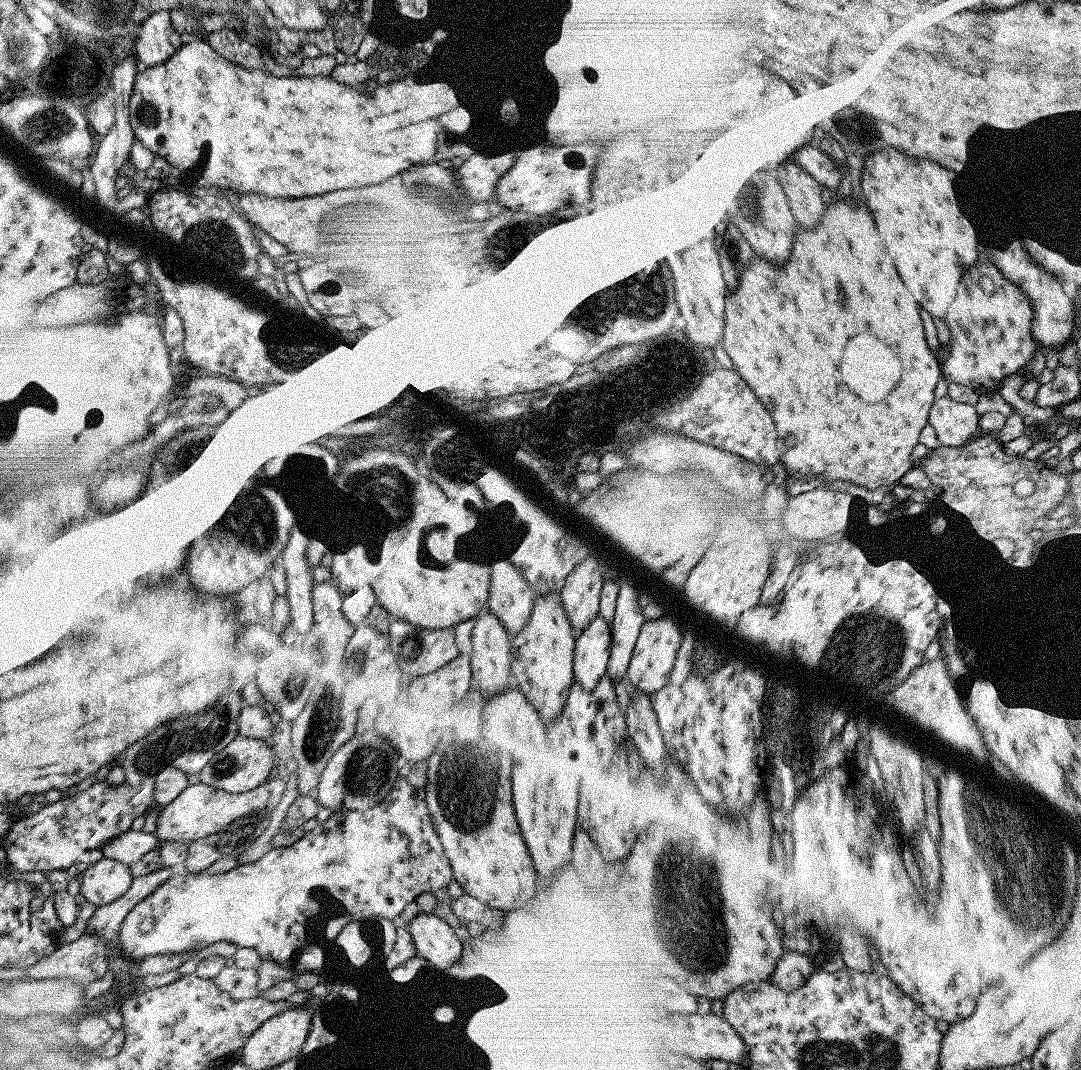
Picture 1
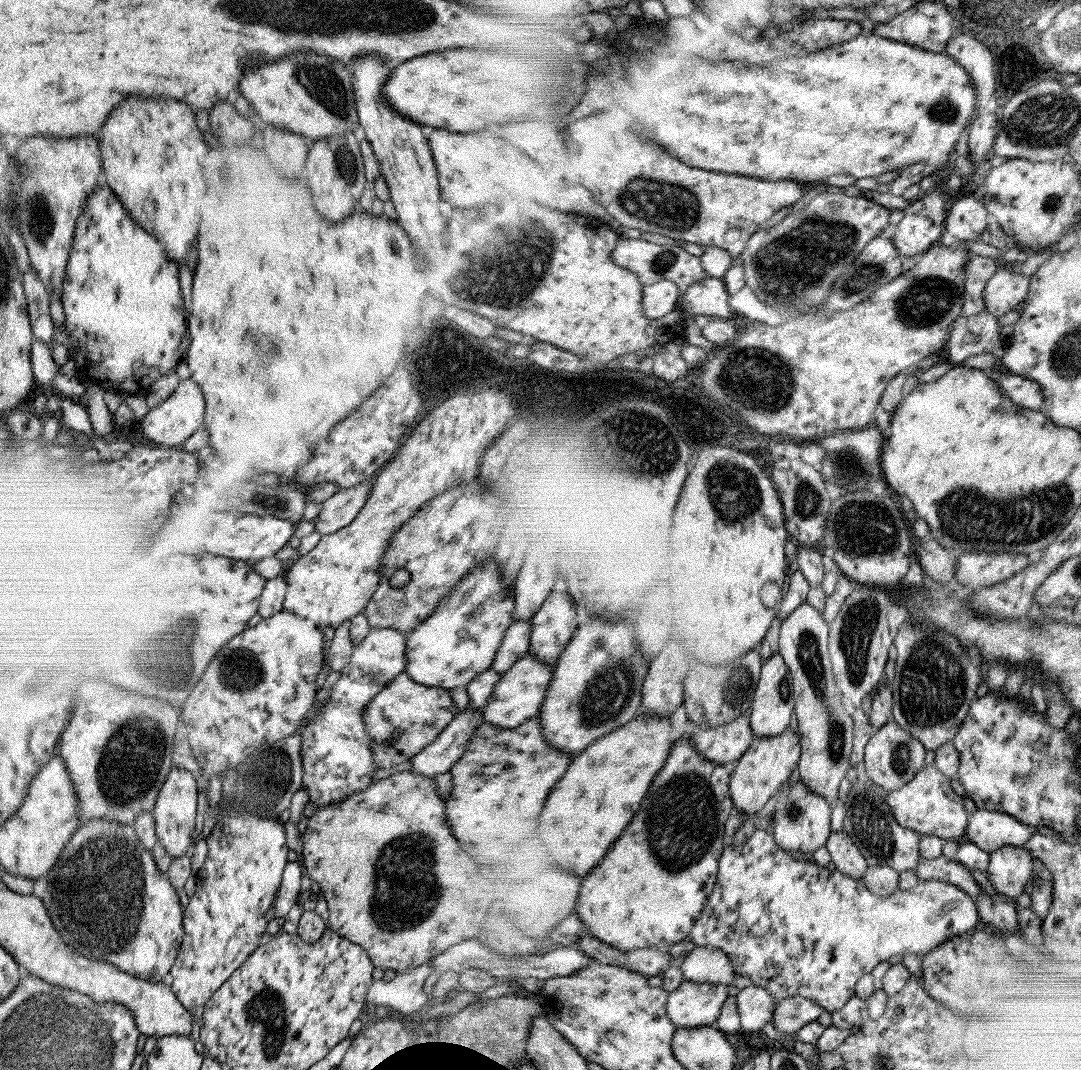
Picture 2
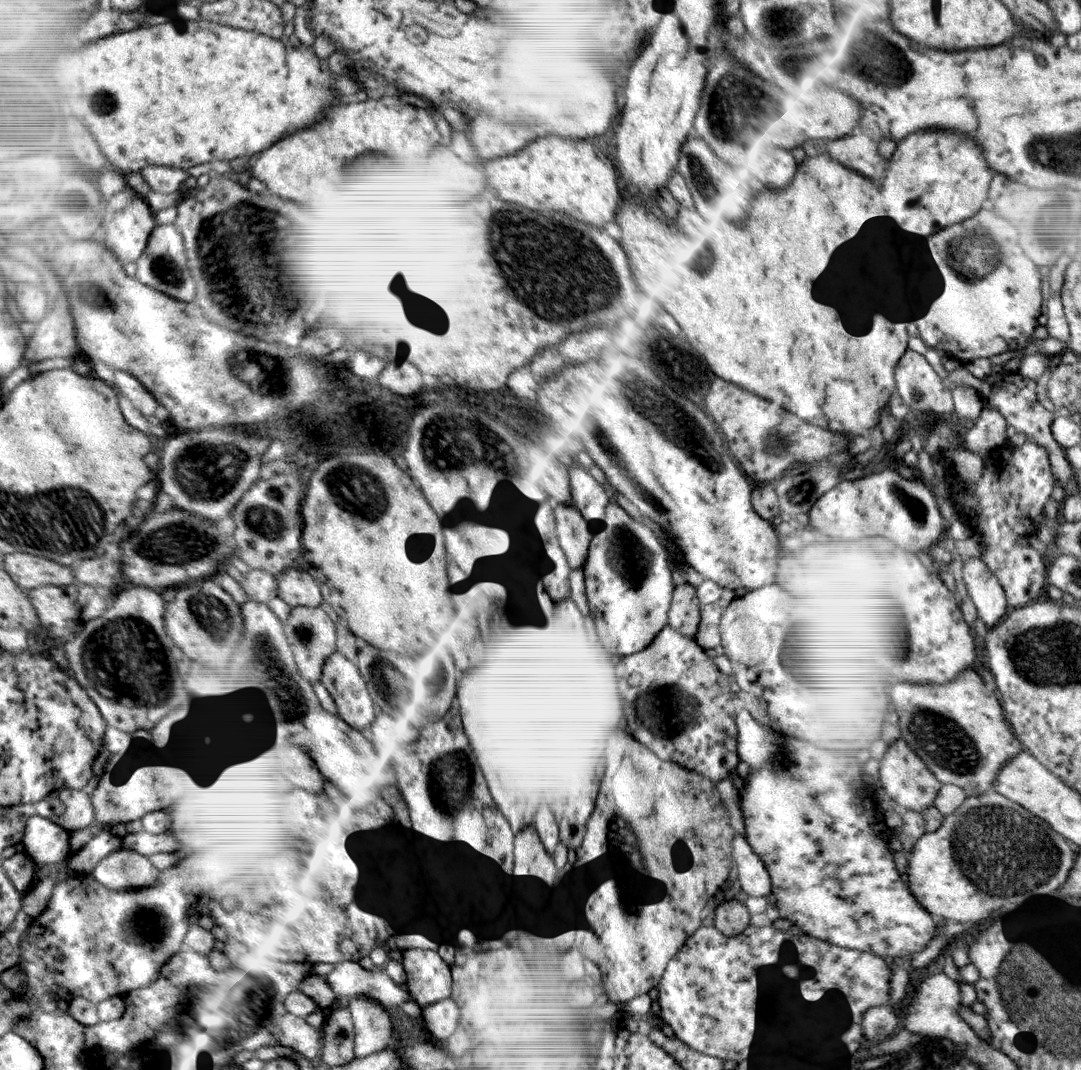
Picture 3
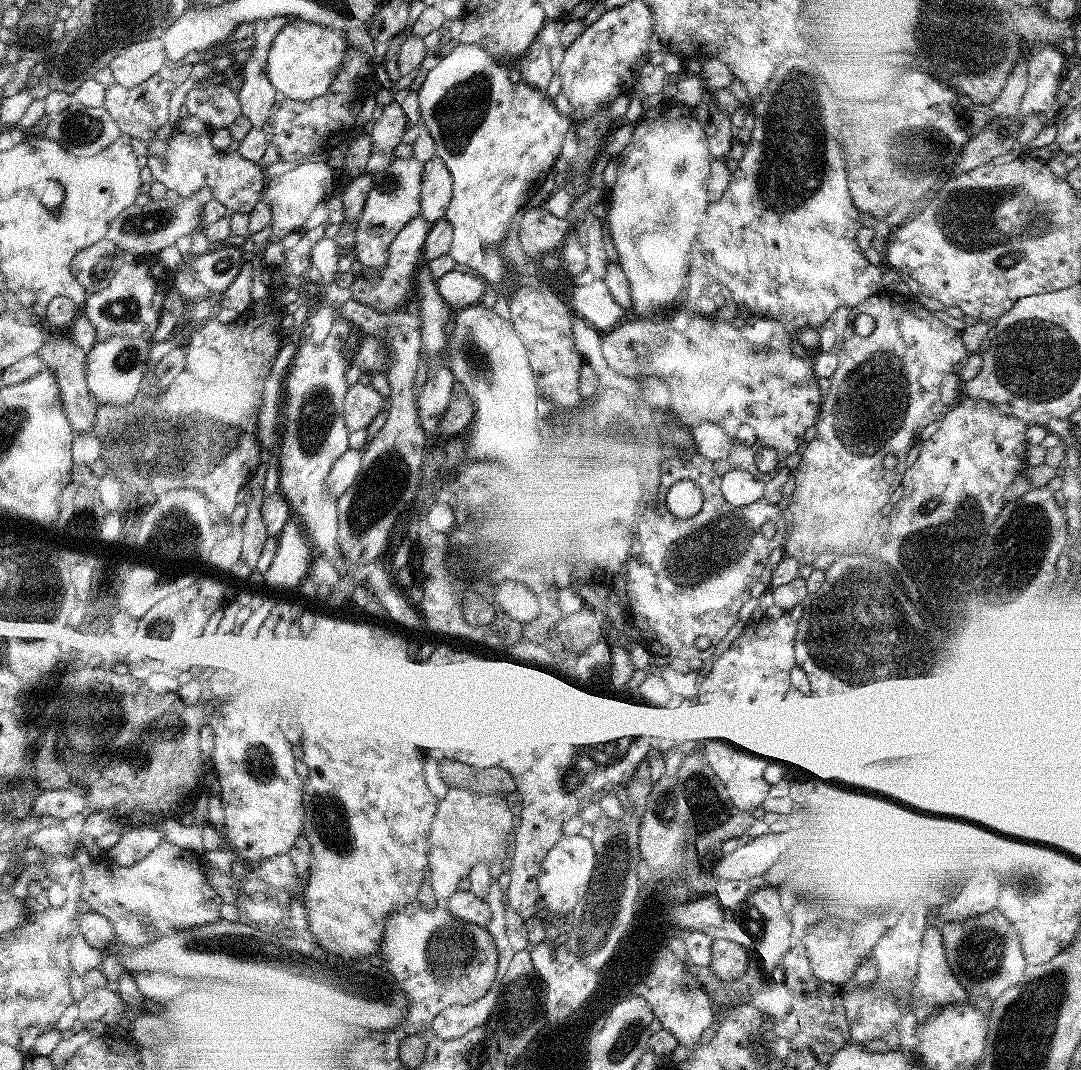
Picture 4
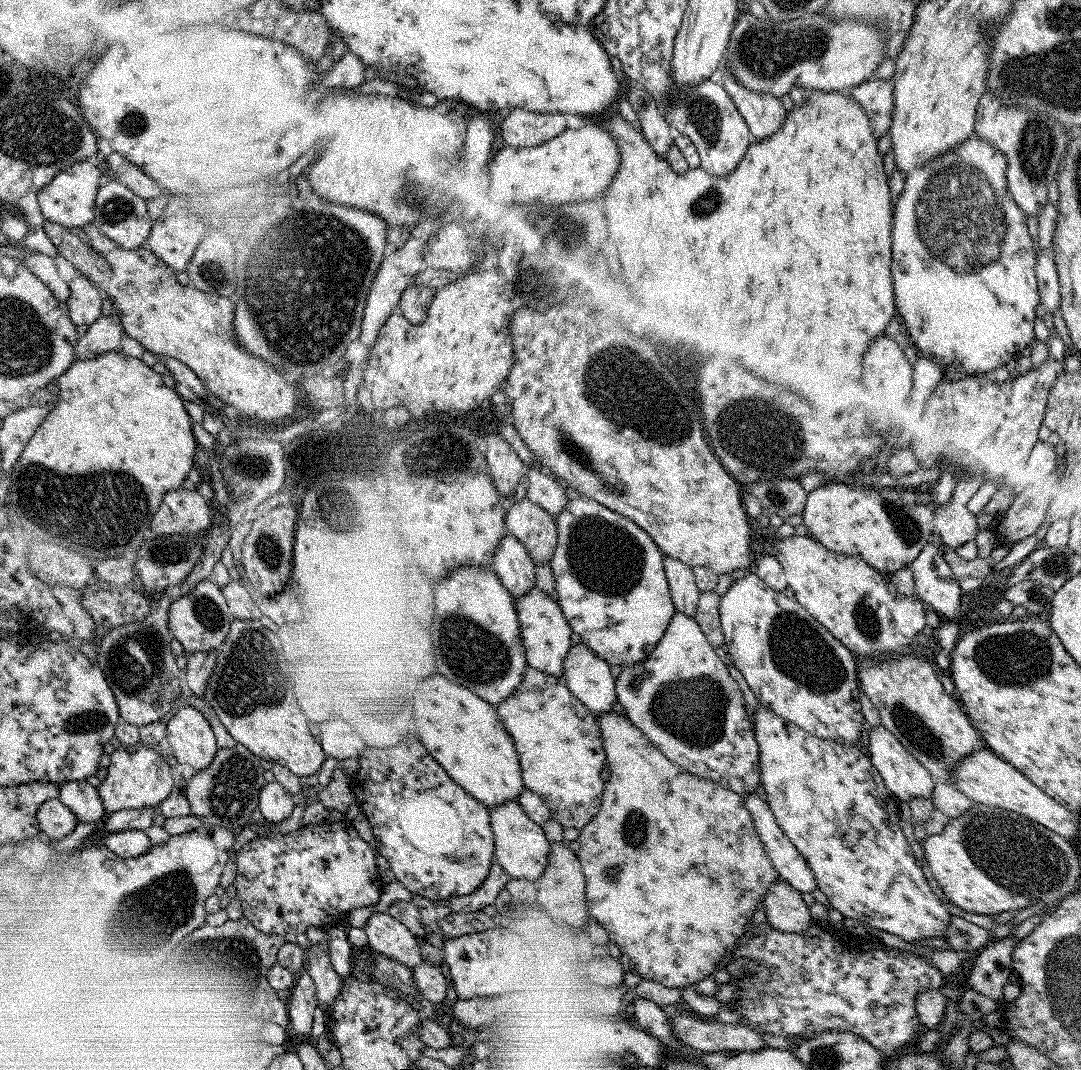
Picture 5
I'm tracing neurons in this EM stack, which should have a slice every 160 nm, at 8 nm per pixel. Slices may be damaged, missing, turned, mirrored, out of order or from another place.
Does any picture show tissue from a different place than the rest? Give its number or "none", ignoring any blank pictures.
4

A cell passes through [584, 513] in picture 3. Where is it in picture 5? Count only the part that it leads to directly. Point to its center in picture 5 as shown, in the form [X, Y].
[541, 487]

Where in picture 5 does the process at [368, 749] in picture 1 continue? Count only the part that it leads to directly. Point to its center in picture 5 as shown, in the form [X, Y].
[277, 803]

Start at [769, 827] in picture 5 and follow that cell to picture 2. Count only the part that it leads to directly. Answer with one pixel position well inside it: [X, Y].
[287, 895]

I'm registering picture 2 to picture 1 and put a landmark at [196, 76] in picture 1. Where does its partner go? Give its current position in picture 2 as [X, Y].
[874, 68]

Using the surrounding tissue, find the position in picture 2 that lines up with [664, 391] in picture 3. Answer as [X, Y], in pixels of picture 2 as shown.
[441, 382]

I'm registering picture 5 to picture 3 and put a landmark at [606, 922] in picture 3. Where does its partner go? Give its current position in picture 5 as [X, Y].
[625, 911]

